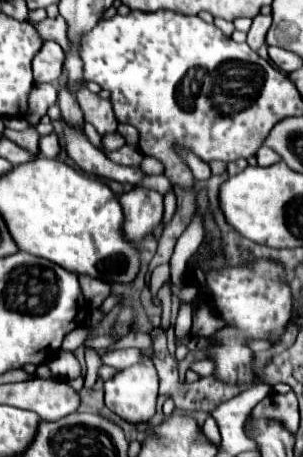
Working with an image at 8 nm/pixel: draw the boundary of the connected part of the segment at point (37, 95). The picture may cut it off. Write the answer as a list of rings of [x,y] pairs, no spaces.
[[[36,84],[30,94],[30,106],[28,106],[28,122],[40,122],[40,118],[46,114],[46,110],[56,102],[56,86],[52,84]]]

